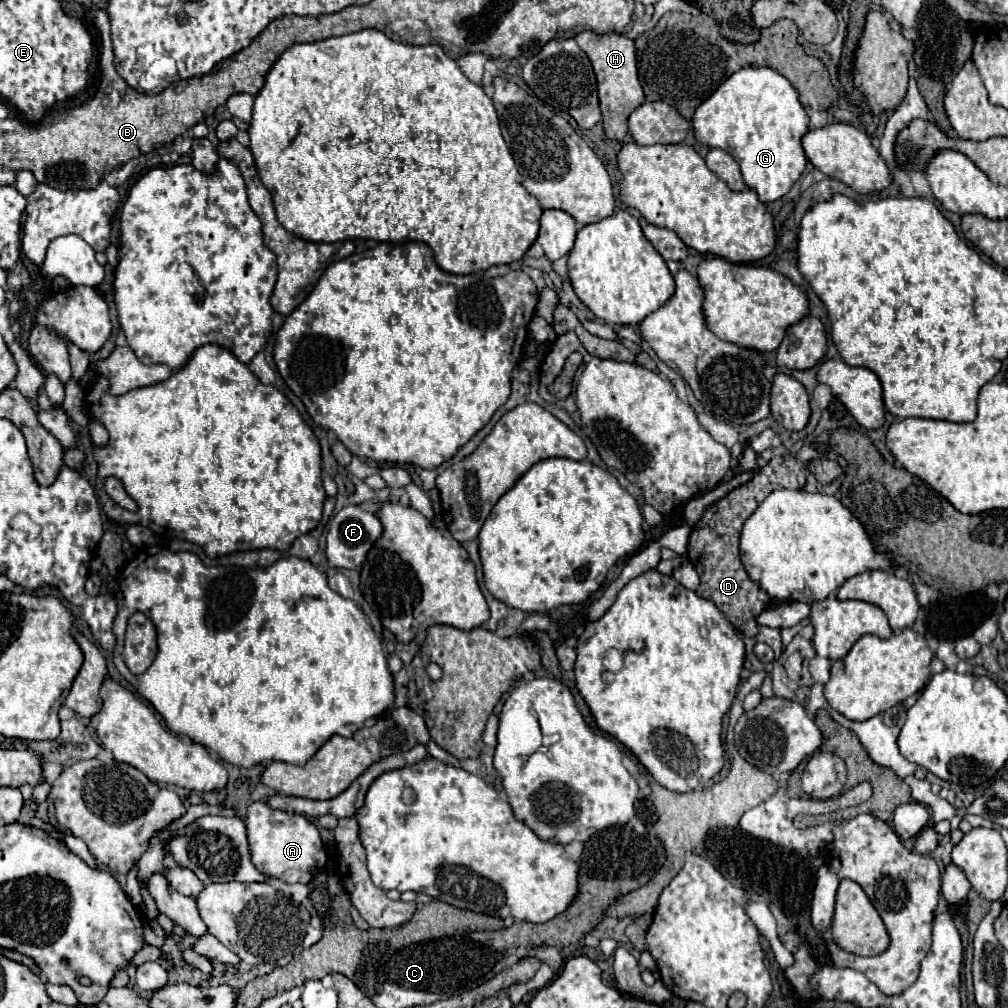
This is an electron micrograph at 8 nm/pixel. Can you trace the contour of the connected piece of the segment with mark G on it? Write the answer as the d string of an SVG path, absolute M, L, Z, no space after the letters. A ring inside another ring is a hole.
M742 68L734 72L710 98L696 108L692 116L692 130L700 144L708 148L722 148L734 156L734 160L740 164L746 186L752 188L764 204L782 198L800 178L808 162L800 144L800 138L808 132L808 116L794 86L772 68Z

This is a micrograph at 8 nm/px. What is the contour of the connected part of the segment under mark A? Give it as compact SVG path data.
M252 802L246 814L246 832L252 864L266 876L284 880L286 884L308 884L326 864L326 850L316 824L302 814L288 814L270 808L266 802Z

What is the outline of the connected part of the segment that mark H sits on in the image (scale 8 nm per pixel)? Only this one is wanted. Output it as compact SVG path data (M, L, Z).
M592 30L580 32L576 36L578 46L588 54L596 80L598 80L598 96L600 96L600 108L602 108L602 124L604 132L610 140L622 142L628 126L626 118L630 112L644 102L644 92L638 80L638 68L636 68L636 46L634 40L626 34L608 32L608 34L596 34Z

